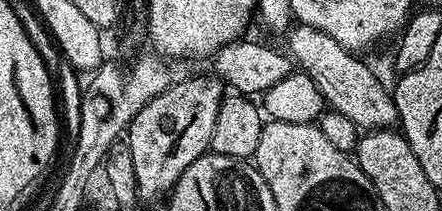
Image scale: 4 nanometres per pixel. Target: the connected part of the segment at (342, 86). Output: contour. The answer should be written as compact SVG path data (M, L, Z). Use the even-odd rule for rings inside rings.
M295 25L285 39L285 49L295 65L317 85L325 103L362 130L389 129L398 122L391 91L382 84L375 72L332 36L311 26Z

